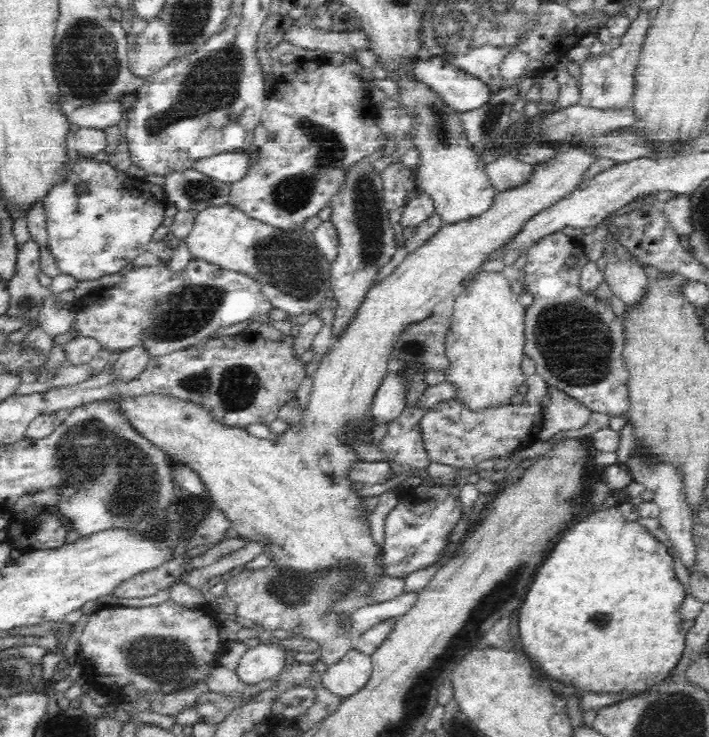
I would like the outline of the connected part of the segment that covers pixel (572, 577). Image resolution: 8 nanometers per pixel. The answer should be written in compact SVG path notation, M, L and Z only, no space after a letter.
M614 507L584 514L582 520L574 521L568 528L555 534L549 549L535 568L530 588L518 608L518 632L522 640L522 650L526 651L538 668L553 680L558 681L560 685L574 685L588 691L613 691L634 686L642 689L658 682L658 678L662 678L674 666L675 660L678 660L687 631L679 613L686 592L676 578L674 561L667 548L653 538L646 526L638 521L628 520L619 509Z

